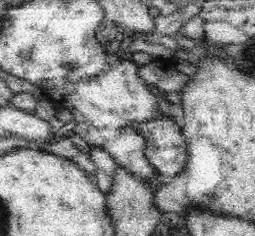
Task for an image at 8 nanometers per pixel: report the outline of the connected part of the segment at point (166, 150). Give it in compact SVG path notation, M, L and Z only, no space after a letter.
M163 117L155 119L154 122L137 124L137 131L146 137L146 159L150 161L156 172L167 179L177 176L186 163L186 142L180 122L173 117Z

